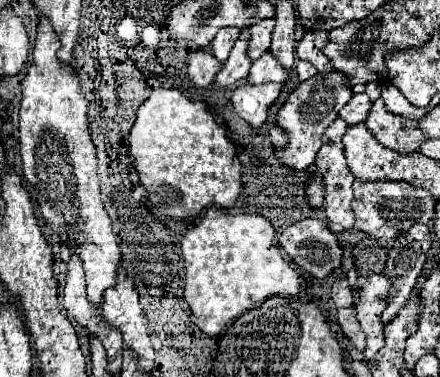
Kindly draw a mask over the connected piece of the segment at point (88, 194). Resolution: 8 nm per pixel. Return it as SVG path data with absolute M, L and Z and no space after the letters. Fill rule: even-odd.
M40 18L38 32L36 32L36 44L32 52L32 62L28 66L28 72L22 80L22 104L20 104L20 154L22 154L22 168L24 178L32 184L36 190L40 212L46 224L58 234L60 242L68 248L80 248L80 258L84 262L86 272L86 284L88 284L88 300L94 306L102 304L102 292L116 282L116 268L120 264L120 248L112 230L112 220L104 208L102 202L102 190L100 190L100 178L98 178L98 156L94 150L92 134L88 128L88 100L84 98L84 92L80 88L78 72L62 64L56 56L60 50L60 40L56 32L52 30L50 20Z

